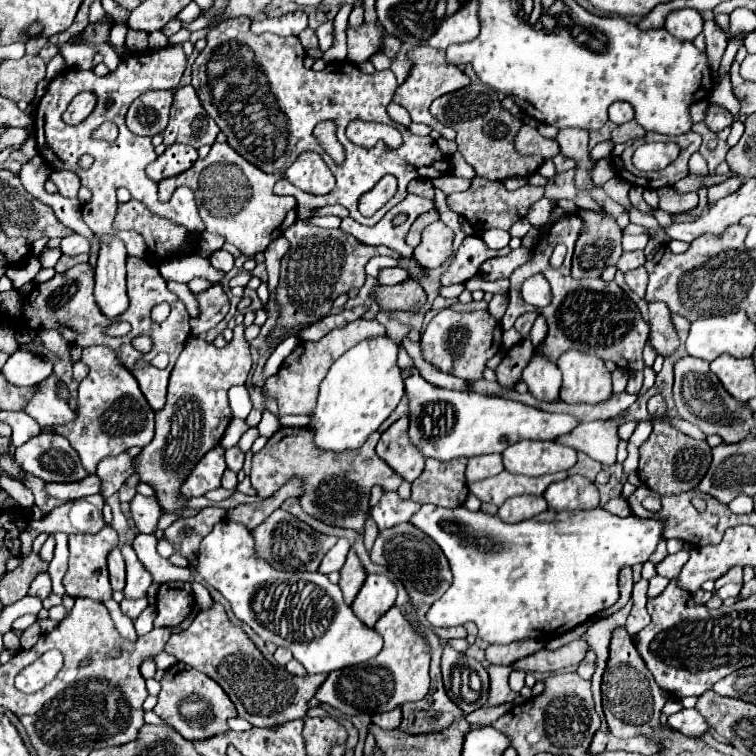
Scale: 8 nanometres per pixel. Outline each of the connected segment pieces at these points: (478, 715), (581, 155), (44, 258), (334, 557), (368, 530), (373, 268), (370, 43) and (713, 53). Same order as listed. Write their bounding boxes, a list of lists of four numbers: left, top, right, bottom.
[[467,704,511,726],[557,128,595,190],[39,248,61,268],[319,538,349,574],[363,514,379,550],[367,256,399,278],[347,22,385,64],[702,20,727,82]]

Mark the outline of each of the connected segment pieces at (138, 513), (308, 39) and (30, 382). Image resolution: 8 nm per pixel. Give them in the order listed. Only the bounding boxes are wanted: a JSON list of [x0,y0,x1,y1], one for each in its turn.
[[131,494,163,534],[299,28,319,50],[3,350,53,386]]

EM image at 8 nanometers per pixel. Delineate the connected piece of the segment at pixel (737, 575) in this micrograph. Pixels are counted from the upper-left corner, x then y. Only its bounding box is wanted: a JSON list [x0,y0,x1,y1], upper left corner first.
[715,566,743,590]

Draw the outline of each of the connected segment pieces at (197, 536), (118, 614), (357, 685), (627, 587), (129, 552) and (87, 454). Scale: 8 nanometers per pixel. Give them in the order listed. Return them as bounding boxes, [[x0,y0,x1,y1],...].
[[165,508,227,560],[104,599,137,642],[317,606,431,716],[591,566,633,624],[121,544,153,598],[51,346,155,474]]

